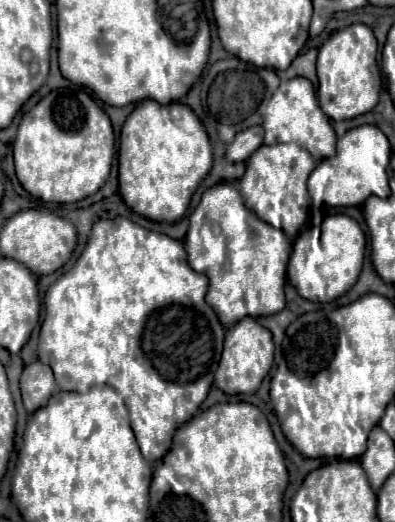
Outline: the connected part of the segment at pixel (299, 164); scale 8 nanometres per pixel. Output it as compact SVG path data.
M296 142L274 146L264 144L248 158L246 174L240 180L240 194L246 206L270 226L284 230L292 245L301 231L300 226L308 218L310 196L306 190L306 180L314 170L314 166L316 162L312 154L306 148L298 146Z

